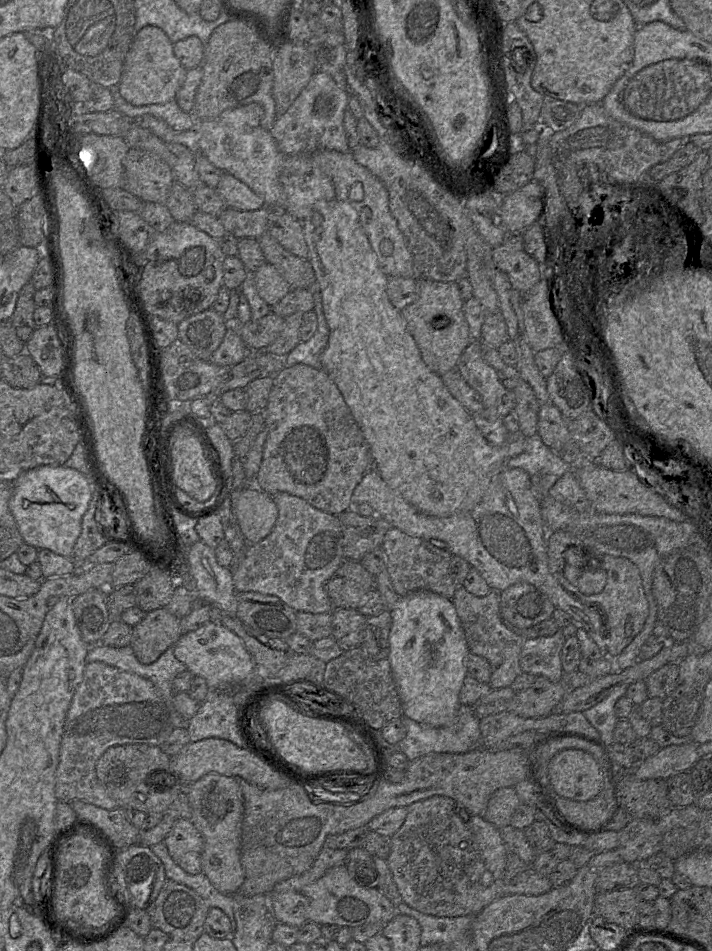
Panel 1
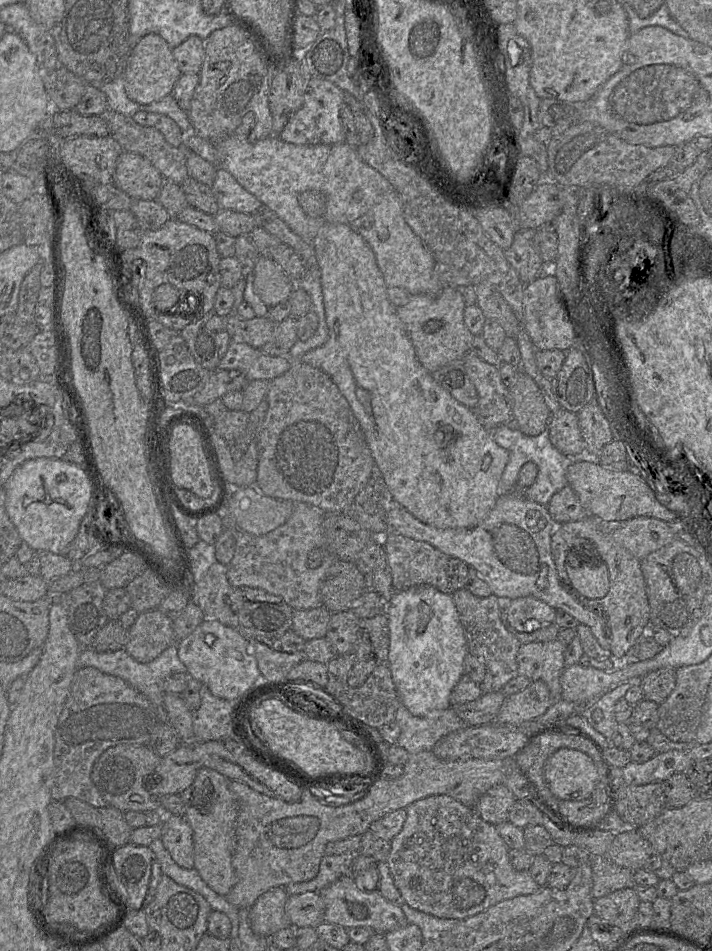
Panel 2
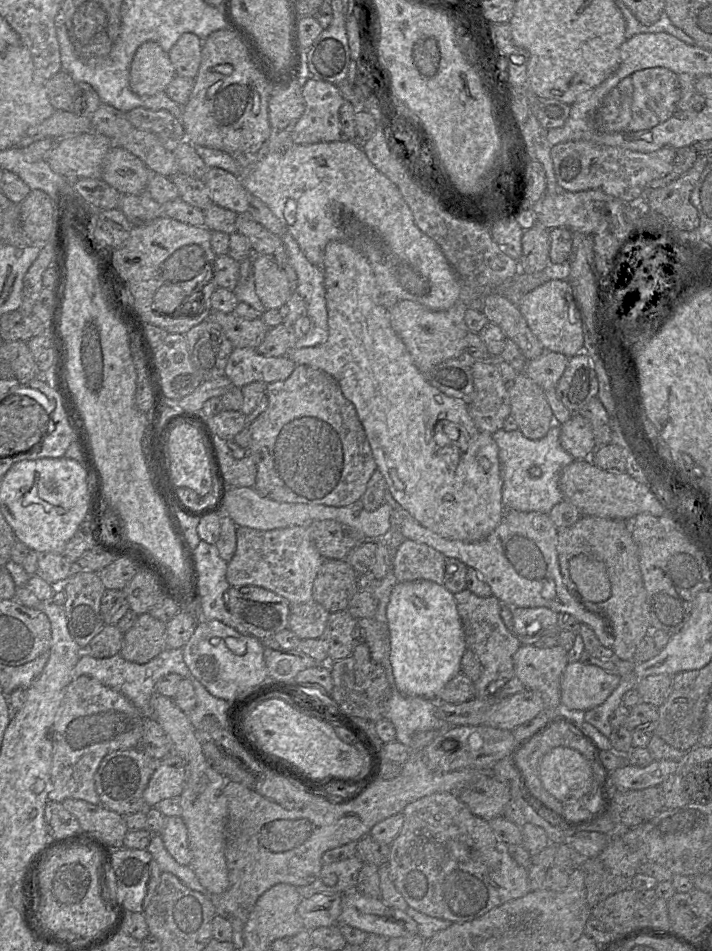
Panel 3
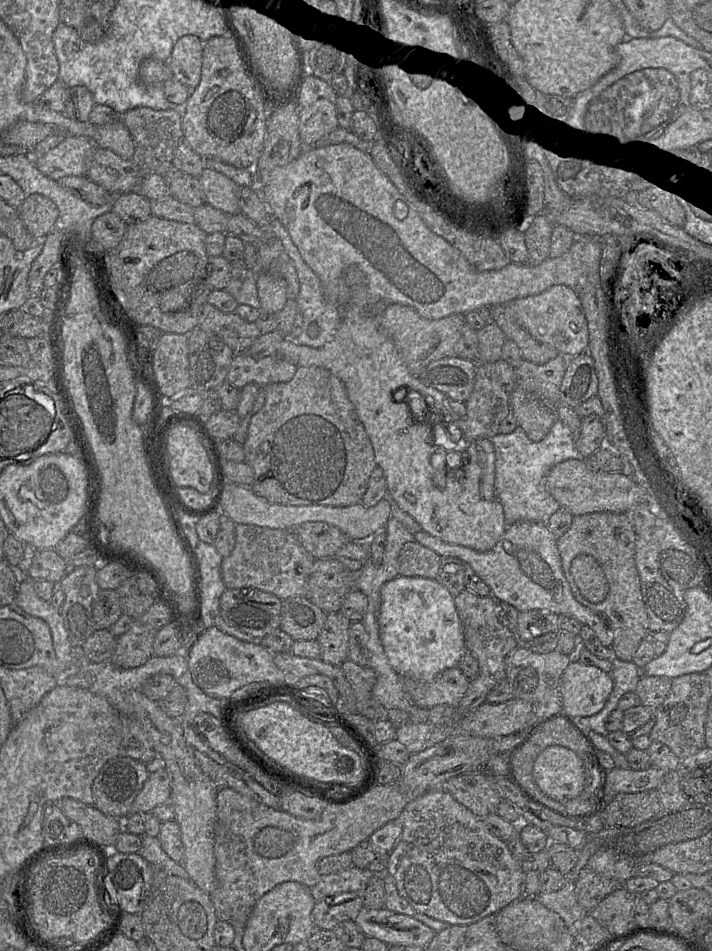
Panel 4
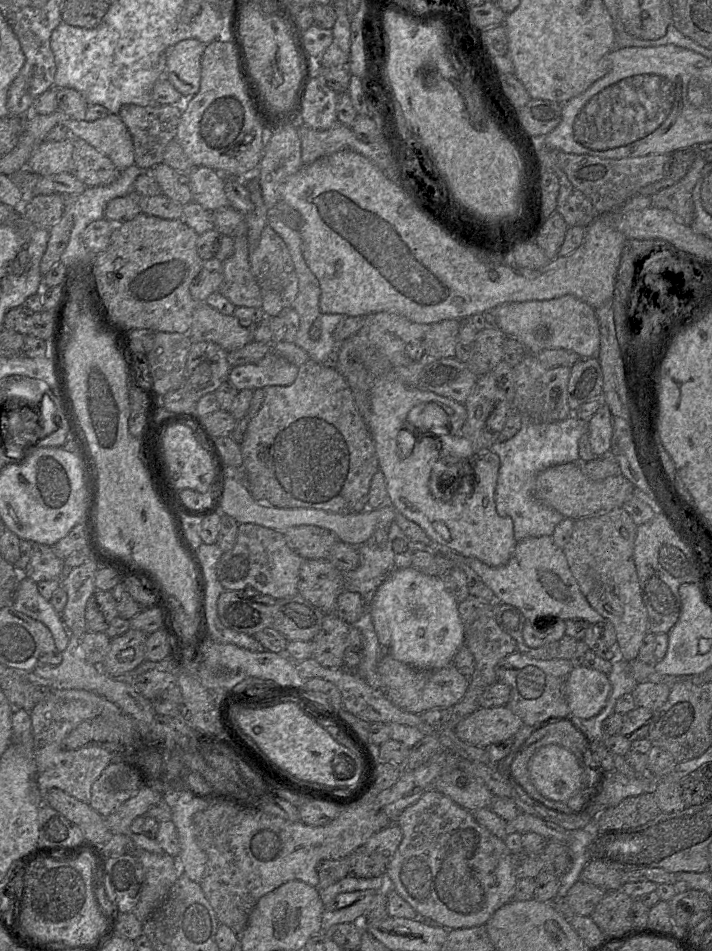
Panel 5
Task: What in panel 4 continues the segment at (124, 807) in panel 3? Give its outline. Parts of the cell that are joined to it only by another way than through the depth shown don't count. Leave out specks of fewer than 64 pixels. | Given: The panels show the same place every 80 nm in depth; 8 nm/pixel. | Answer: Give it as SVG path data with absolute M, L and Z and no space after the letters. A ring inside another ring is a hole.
M125 755L108 760L92 784L94 806L108 816L124 820L152 768Z

